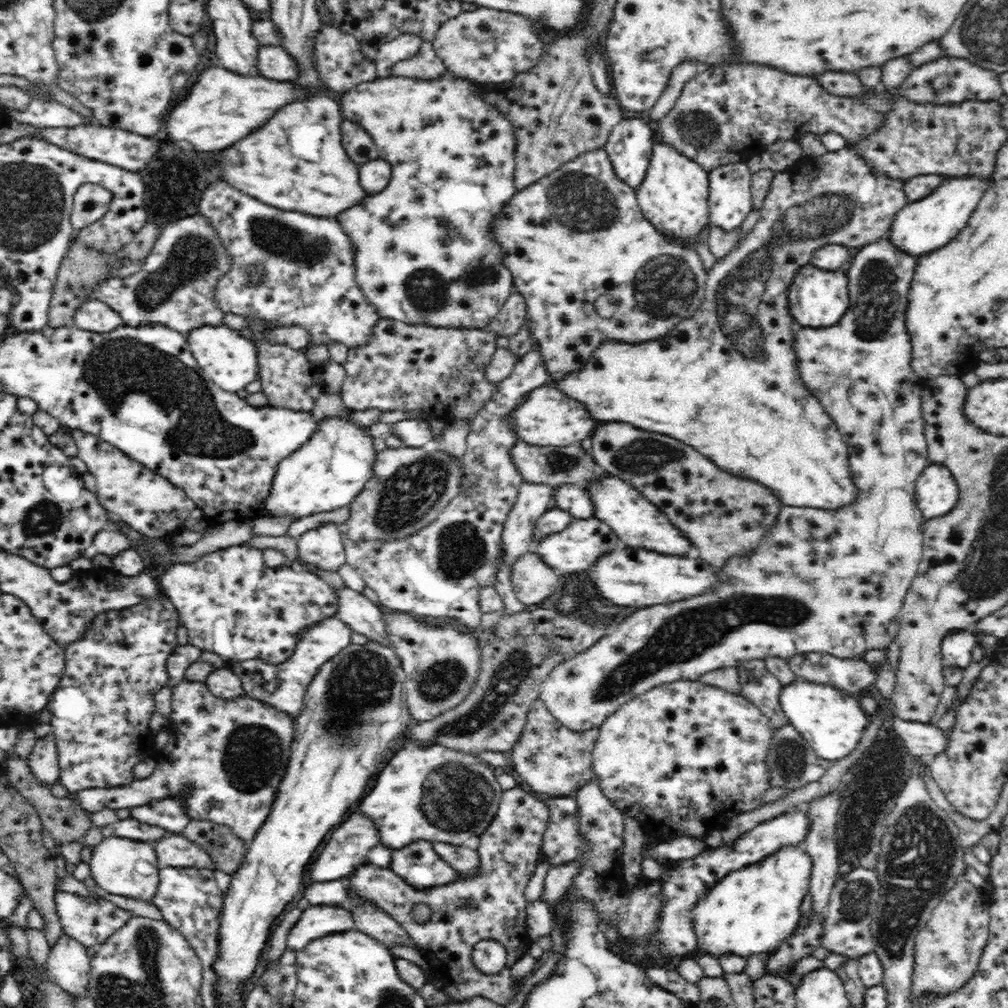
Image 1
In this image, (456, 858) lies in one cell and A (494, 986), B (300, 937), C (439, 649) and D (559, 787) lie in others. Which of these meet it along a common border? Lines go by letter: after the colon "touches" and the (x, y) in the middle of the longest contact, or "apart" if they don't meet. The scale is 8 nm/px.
A: touches (480, 866)
B: apart
C: apart
D: apart

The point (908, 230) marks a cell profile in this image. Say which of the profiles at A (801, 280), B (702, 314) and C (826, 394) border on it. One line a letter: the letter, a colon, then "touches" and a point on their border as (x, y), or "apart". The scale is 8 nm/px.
A: apart
B: touches (894, 217)
C: touches (899, 248)

